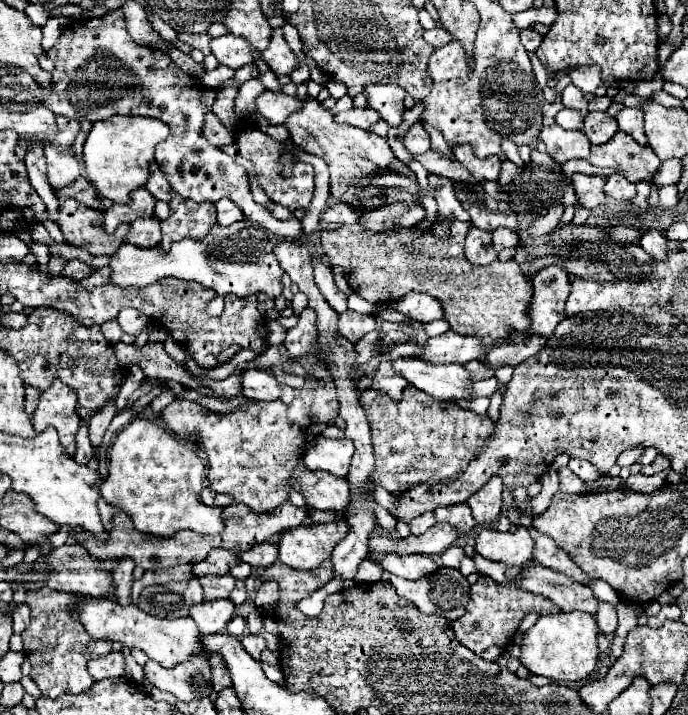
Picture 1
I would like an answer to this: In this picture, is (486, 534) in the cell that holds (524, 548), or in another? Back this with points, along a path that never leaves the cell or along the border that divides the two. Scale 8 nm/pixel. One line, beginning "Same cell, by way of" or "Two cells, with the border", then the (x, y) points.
Same cell, by way of (505, 544)

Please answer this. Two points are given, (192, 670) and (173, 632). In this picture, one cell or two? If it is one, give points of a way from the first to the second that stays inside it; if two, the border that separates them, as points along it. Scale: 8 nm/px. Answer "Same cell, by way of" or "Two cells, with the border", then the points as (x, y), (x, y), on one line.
Two cells, with the border (149, 659), (160, 663), (166, 668), (187, 662), (194, 656), (209, 660)

